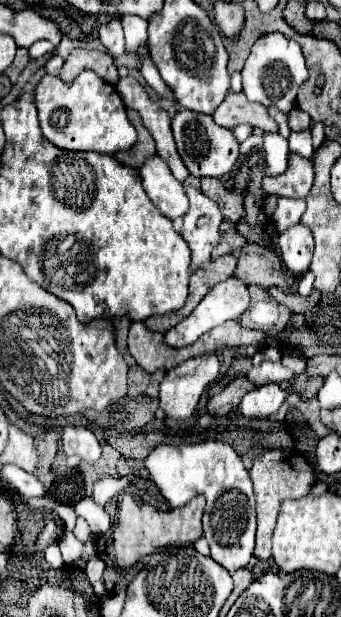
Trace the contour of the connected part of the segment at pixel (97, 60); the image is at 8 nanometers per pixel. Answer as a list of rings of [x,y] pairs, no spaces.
[[[74,49],[66,59],[60,77],[67,84],[71,84],[80,72],[87,69],[97,72],[109,84],[117,84],[119,76],[113,58],[101,50]]]

